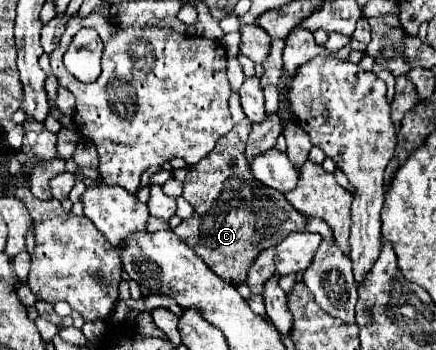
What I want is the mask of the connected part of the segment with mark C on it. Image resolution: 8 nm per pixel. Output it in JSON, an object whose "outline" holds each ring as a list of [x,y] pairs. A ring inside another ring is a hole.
{"outline":[[[243,119],[231,129],[231,133],[227,133],[227,137],[221,137],[217,141],[215,149],[207,157],[203,157],[199,165],[191,165],[187,169],[187,175],[183,179],[183,197],[195,211],[189,219],[183,219],[173,229],[175,235],[181,237],[183,243],[191,247],[211,267],[213,273],[217,273],[221,279],[229,283],[245,281],[249,265],[263,249],[271,245],[279,245],[293,231],[303,231],[309,221],[307,217],[303,217],[303,213],[295,213],[295,207],[289,205],[289,201],[277,189],[267,189],[267,185],[263,185],[253,177],[247,165],[247,157],[243,157],[249,131],[251,131],[251,121]]]}

